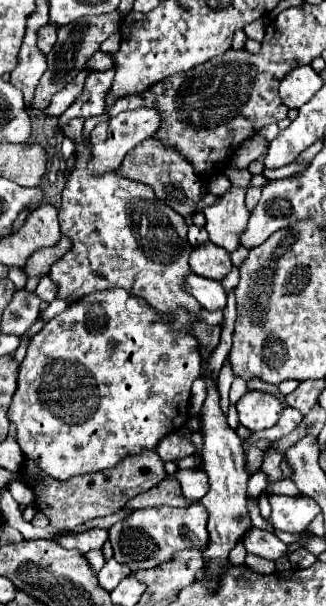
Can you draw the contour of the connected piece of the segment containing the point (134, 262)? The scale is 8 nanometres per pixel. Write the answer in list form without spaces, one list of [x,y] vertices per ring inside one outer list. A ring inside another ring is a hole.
[[[73,117],[67,125],[61,127],[63,137],[75,141],[75,169],[67,177],[67,183],[61,193],[61,207],[59,207],[61,235],[71,241],[71,249],[57,263],[53,263],[51,271],[49,271],[51,281],[57,285],[57,299],[75,303],[75,301],[83,299],[85,295],[113,289],[113,287],[123,287],[129,295],[145,299],[147,305],[151,305],[161,315],[161,321],[167,327],[173,327],[173,311],[177,311],[179,307],[185,307],[185,311],[191,317],[193,337],[197,339],[197,349],[201,351],[201,361],[207,363],[211,353],[219,345],[221,327],[201,323],[199,313],[203,311],[203,307],[185,289],[185,279],[187,279],[187,275],[191,275],[189,257],[193,253],[193,247],[187,241],[189,223],[185,219],[181,219],[181,215],[177,215],[177,211],[173,211],[167,203],[161,203],[161,199],[155,197],[155,193],[149,185],[127,179],[123,175],[119,175],[117,169],[105,171],[105,173],[93,177],[87,169],[87,165],[91,161],[91,147],[85,145],[85,141],[83,141],[83,121],[85,121],[83,117]]]

